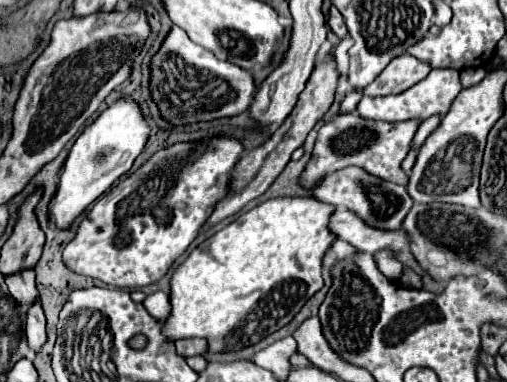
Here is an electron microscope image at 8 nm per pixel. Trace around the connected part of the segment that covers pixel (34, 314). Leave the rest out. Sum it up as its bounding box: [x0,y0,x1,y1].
[25,302,47,354]

